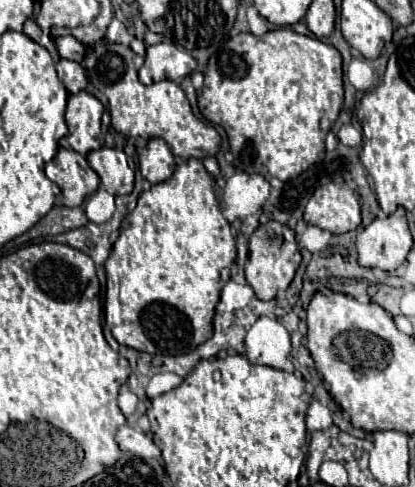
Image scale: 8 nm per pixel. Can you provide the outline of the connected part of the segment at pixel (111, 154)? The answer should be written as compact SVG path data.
M99 148L87 154L89 166L99 174L101 186L109 190L109 194L129 194L133 191L135 172L127 162L123 149Z

